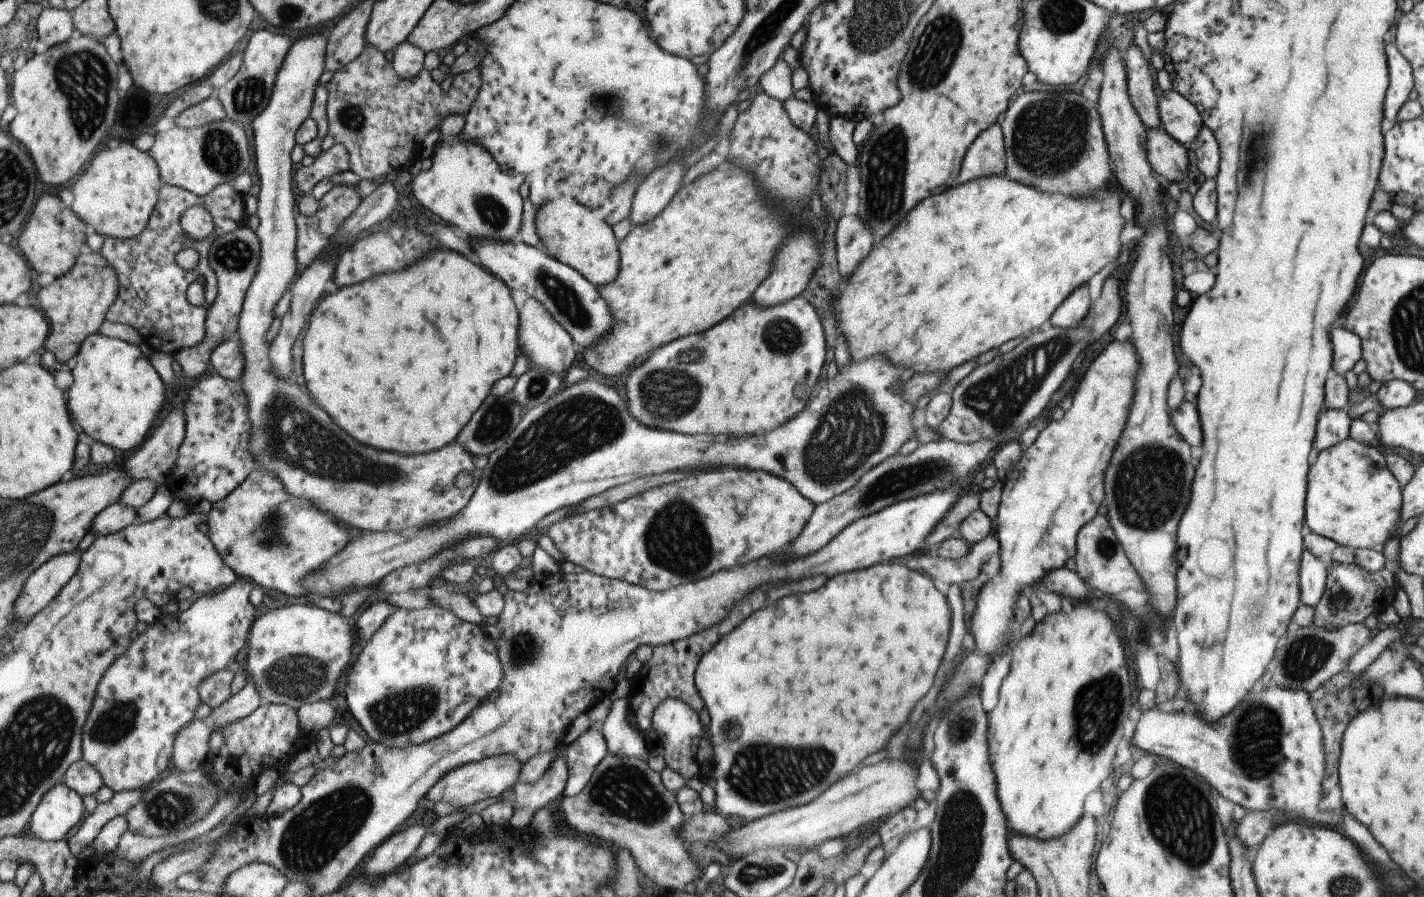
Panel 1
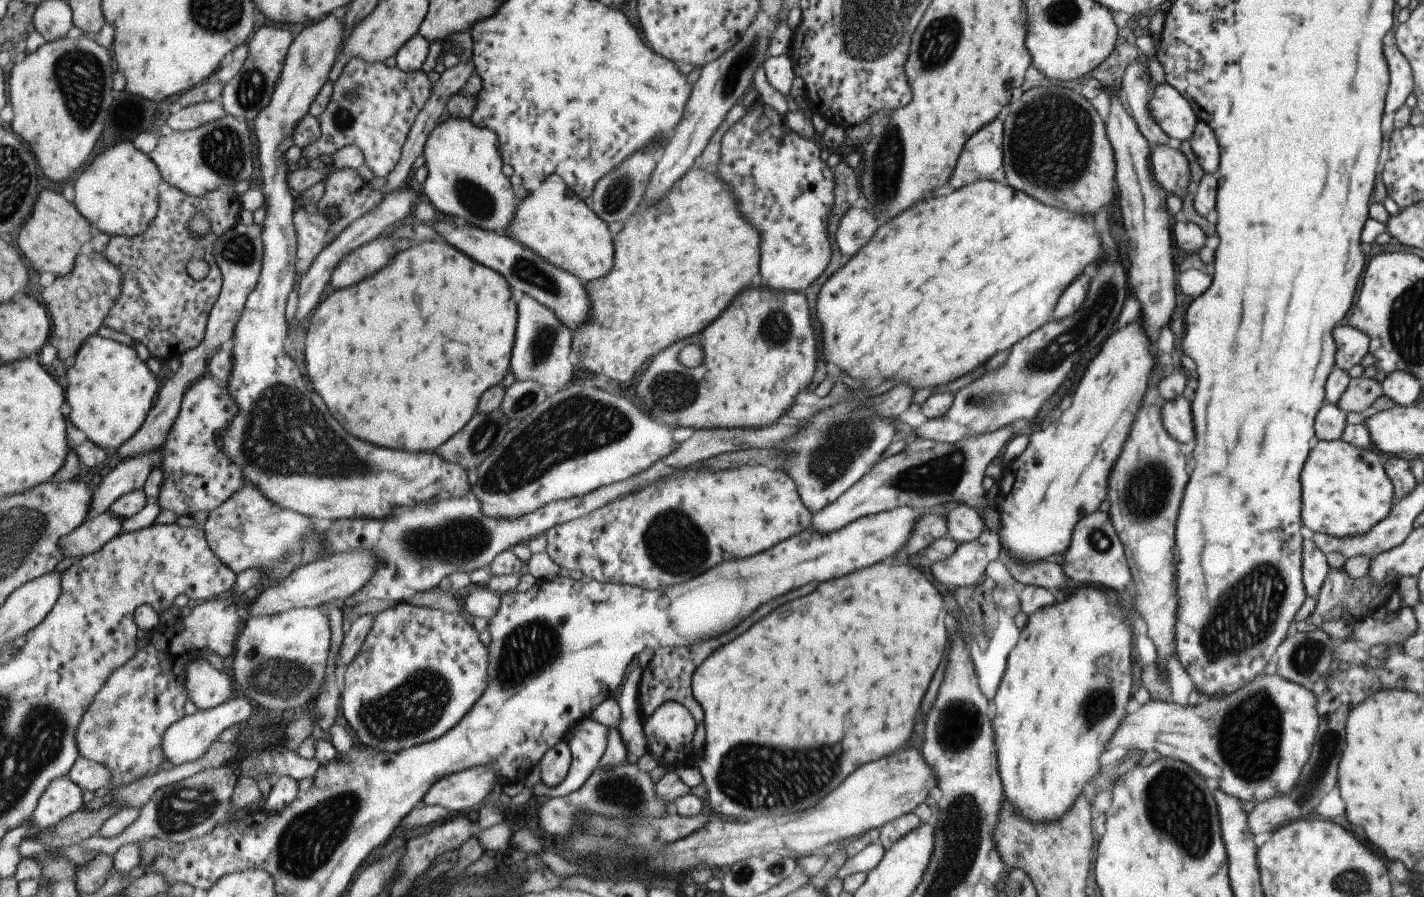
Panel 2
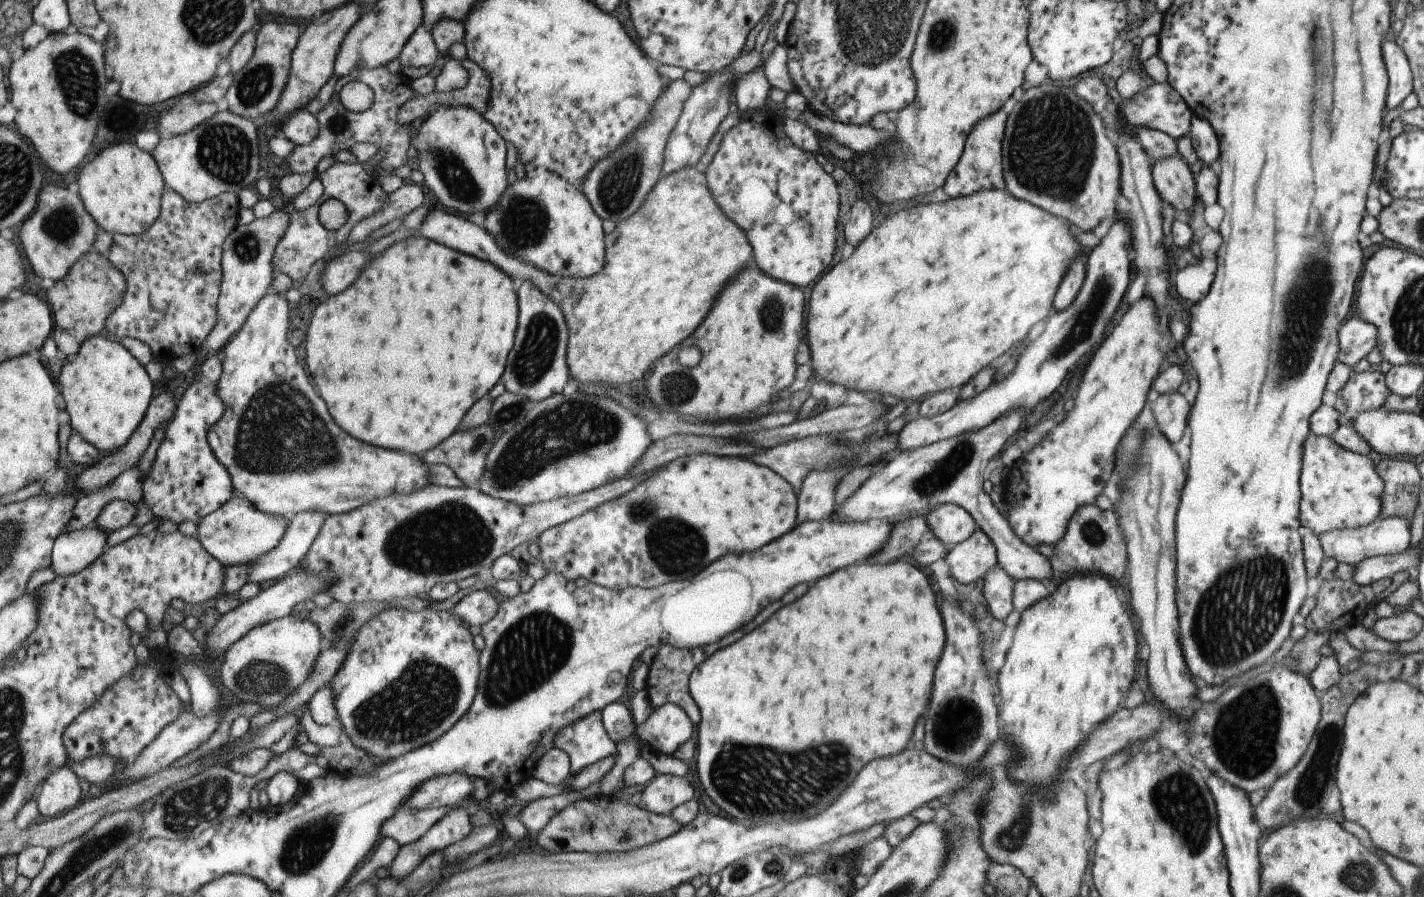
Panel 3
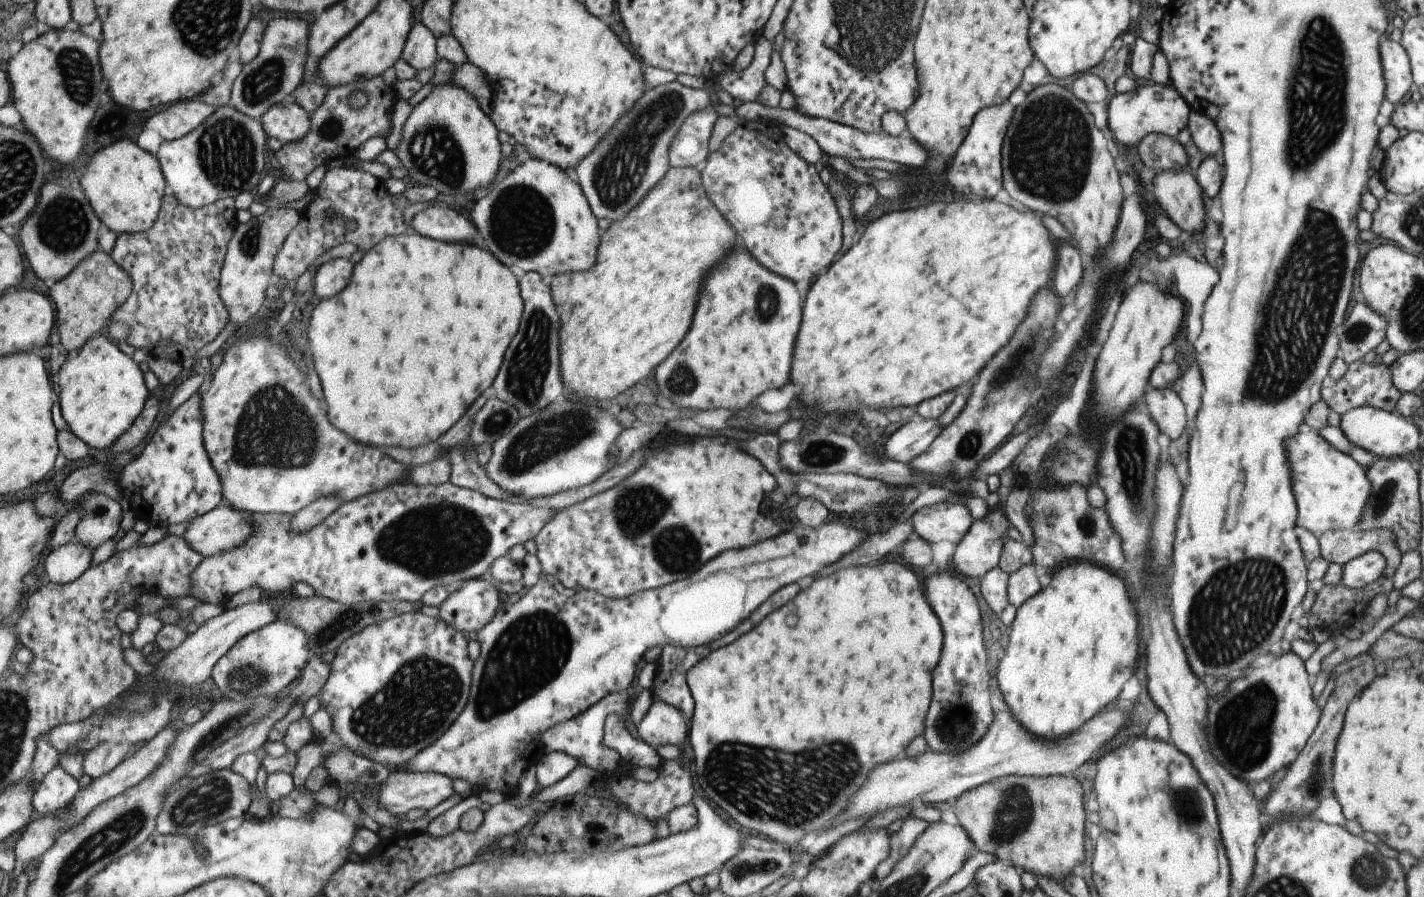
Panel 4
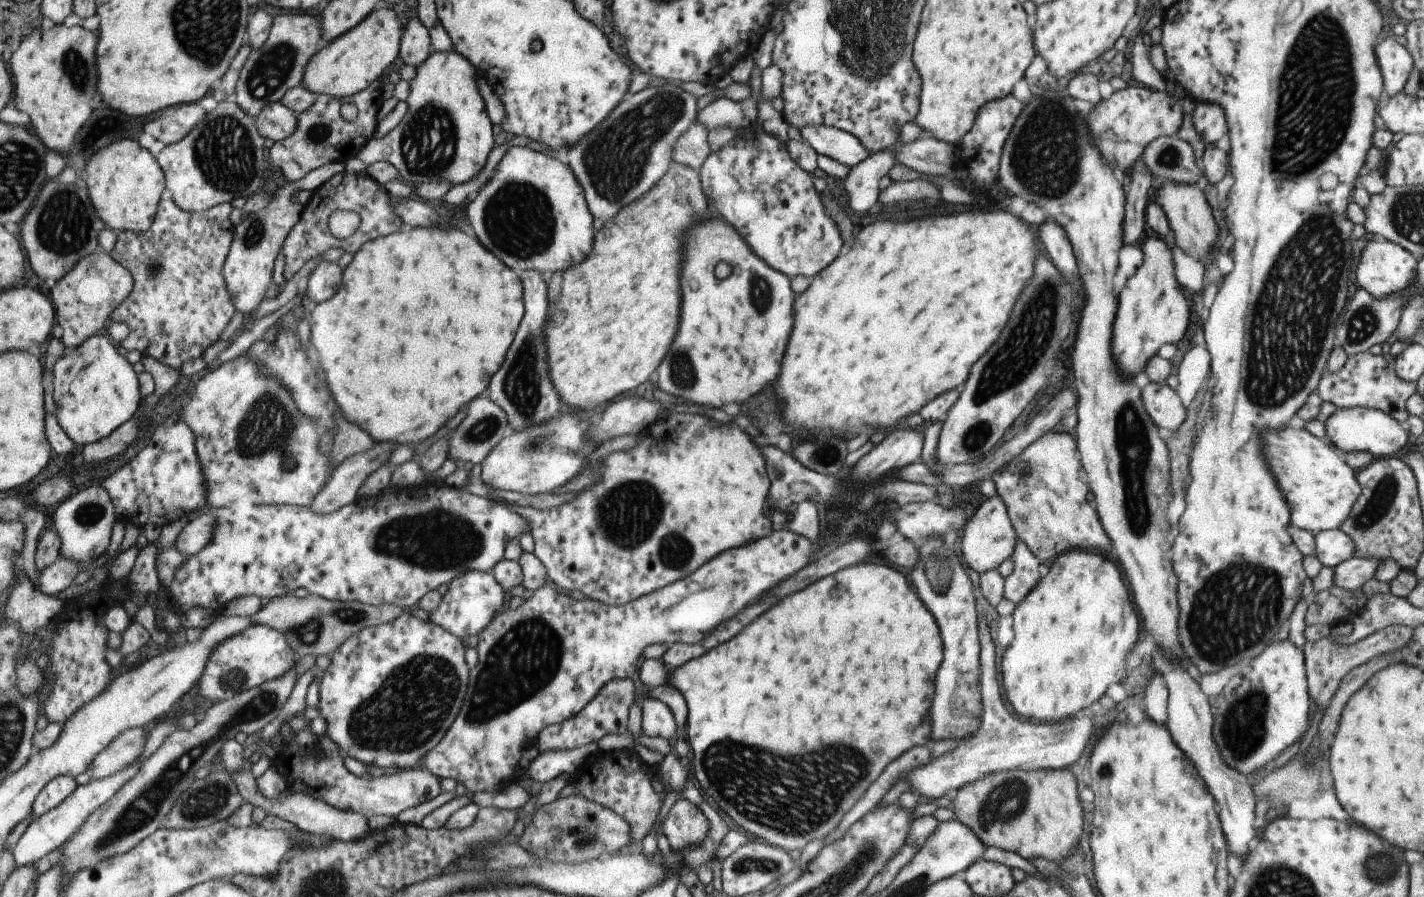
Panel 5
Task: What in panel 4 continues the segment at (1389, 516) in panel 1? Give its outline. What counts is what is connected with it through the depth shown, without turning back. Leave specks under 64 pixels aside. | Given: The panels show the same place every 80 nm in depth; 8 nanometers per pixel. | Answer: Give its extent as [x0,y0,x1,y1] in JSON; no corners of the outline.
[1285,429,1370,537]

